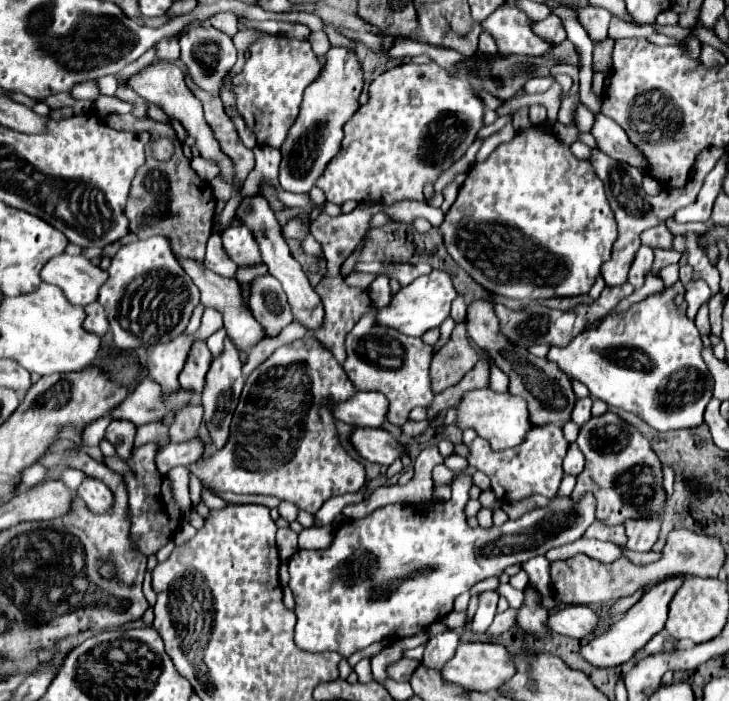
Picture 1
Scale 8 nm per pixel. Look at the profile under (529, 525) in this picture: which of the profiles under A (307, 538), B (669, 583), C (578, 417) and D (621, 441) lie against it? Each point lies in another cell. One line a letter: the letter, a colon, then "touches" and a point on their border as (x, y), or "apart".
A: touches (322, 548)
B: apart
C: apart
D: touches (581, 497)

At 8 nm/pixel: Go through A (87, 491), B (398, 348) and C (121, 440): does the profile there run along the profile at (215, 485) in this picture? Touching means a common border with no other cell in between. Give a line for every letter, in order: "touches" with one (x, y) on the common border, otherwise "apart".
A: apart
B: touches (350, 378)
C: apart

